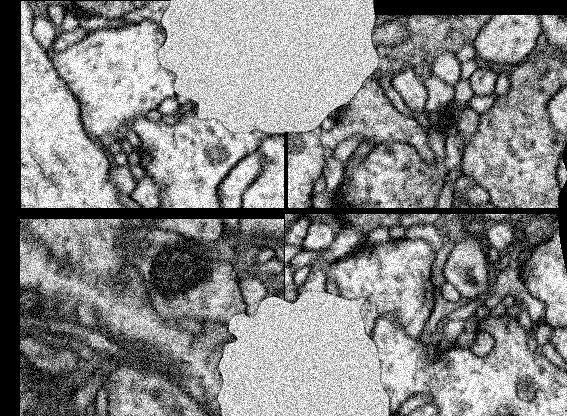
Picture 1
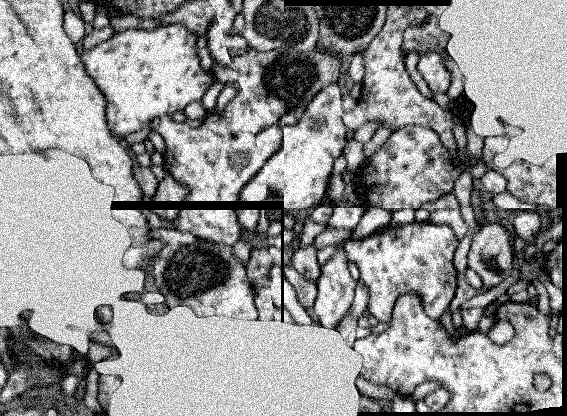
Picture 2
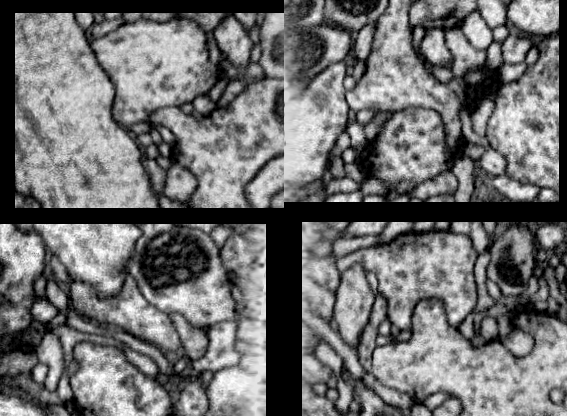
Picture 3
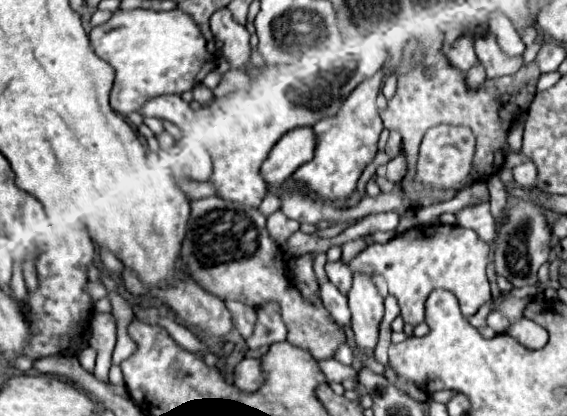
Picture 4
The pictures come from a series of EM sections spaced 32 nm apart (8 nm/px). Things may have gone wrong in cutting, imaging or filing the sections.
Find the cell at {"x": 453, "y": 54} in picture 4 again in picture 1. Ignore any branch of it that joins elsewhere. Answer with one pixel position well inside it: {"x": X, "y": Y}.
{"x": 412, "y": 88}

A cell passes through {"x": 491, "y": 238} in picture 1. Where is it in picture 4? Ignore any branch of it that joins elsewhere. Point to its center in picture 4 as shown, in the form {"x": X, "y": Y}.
{"x": 565, "y": 227}

